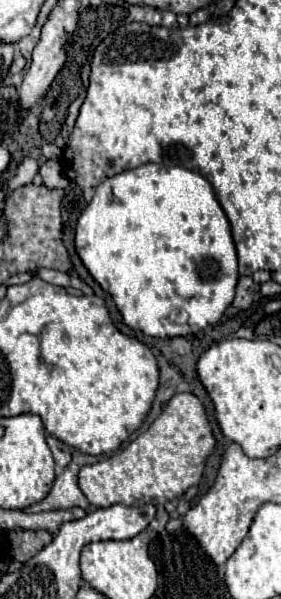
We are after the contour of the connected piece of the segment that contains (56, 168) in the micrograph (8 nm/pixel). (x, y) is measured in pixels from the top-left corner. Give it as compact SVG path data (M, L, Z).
M46 160L40 166L40 174L44 178L44 184L48 188L66 188L68 186L68 178L64 176L64 170L60 166L60 162L56 160Z

